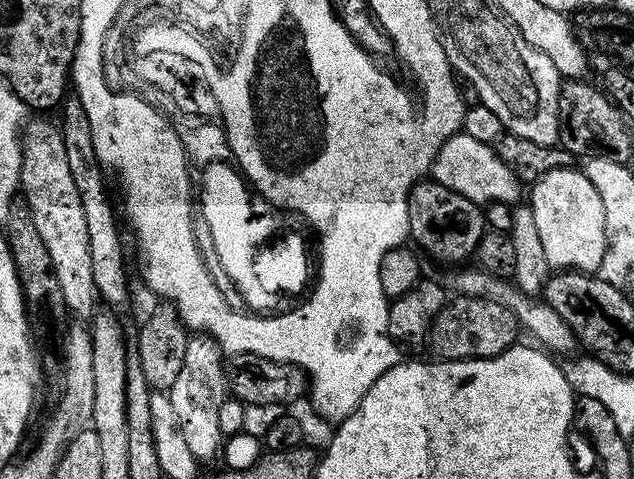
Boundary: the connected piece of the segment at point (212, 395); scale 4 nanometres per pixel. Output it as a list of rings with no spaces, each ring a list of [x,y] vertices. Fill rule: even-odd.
[[[194,334],[186,341],[184,366],[168,389],[168,395],[177,415],[180,433],[198,462],[219,459],[224,437],[220,430],[220,406],[228,398],[228,380],[224,375],[224,353],[218,341],[205,335]]]

